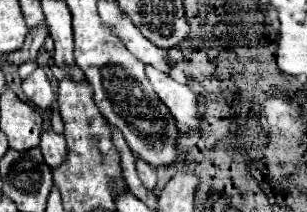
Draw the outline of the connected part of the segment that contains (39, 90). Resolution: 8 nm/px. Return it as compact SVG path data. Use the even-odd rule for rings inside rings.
M38 67L34 73L30 73L24 81L22 81L22 91L26 93L26 97L38 107L38 109L48 109L54 103L54 93L50 87L50 81L44 73L42 67Z

